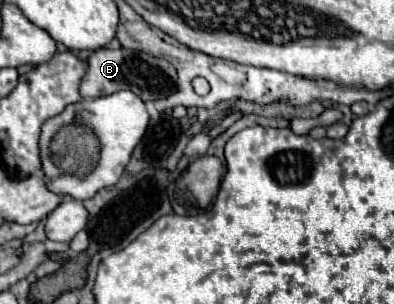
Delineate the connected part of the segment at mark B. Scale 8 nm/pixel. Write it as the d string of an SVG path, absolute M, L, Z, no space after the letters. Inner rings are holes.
M97 49L89 59L89 71L85 73L79 91L83 99L97 99L97 97L107 97L117 91L133 91L141 101L155 101L155 99L165 99L167 93L177 91L177 71L167 59L159 59L141 51L131 51L131 49Z

